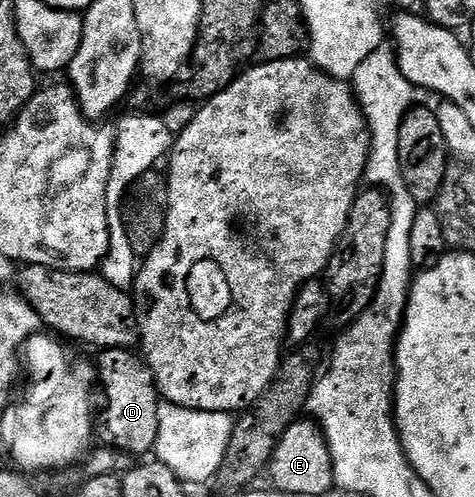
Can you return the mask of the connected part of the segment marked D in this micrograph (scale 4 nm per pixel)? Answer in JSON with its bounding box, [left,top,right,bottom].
[96,348,160,458]

